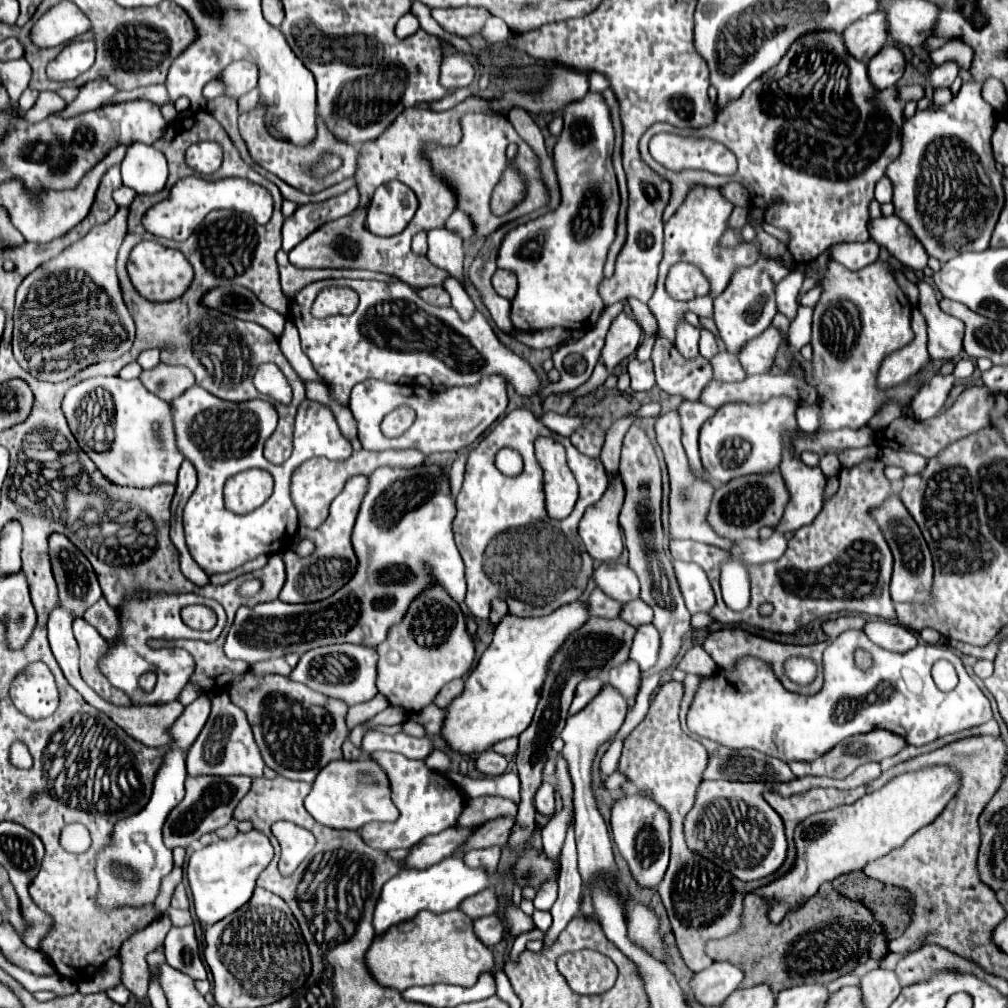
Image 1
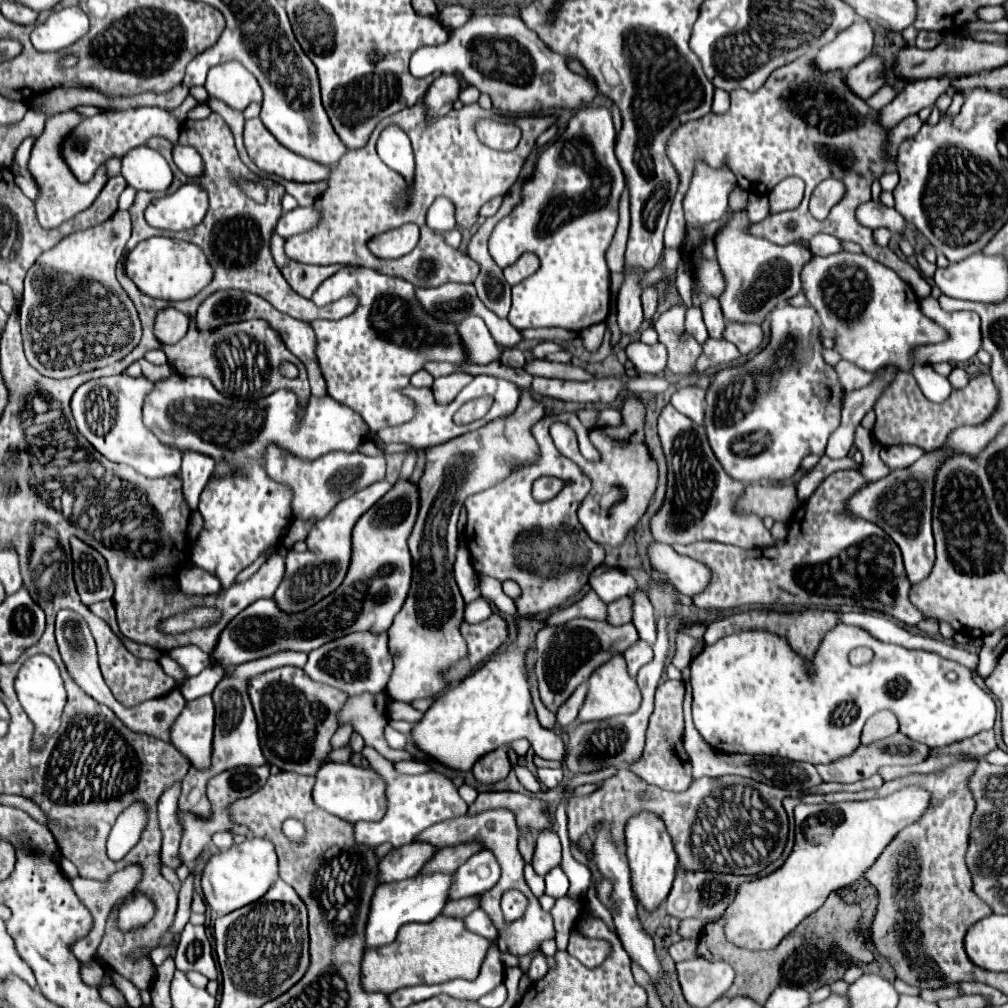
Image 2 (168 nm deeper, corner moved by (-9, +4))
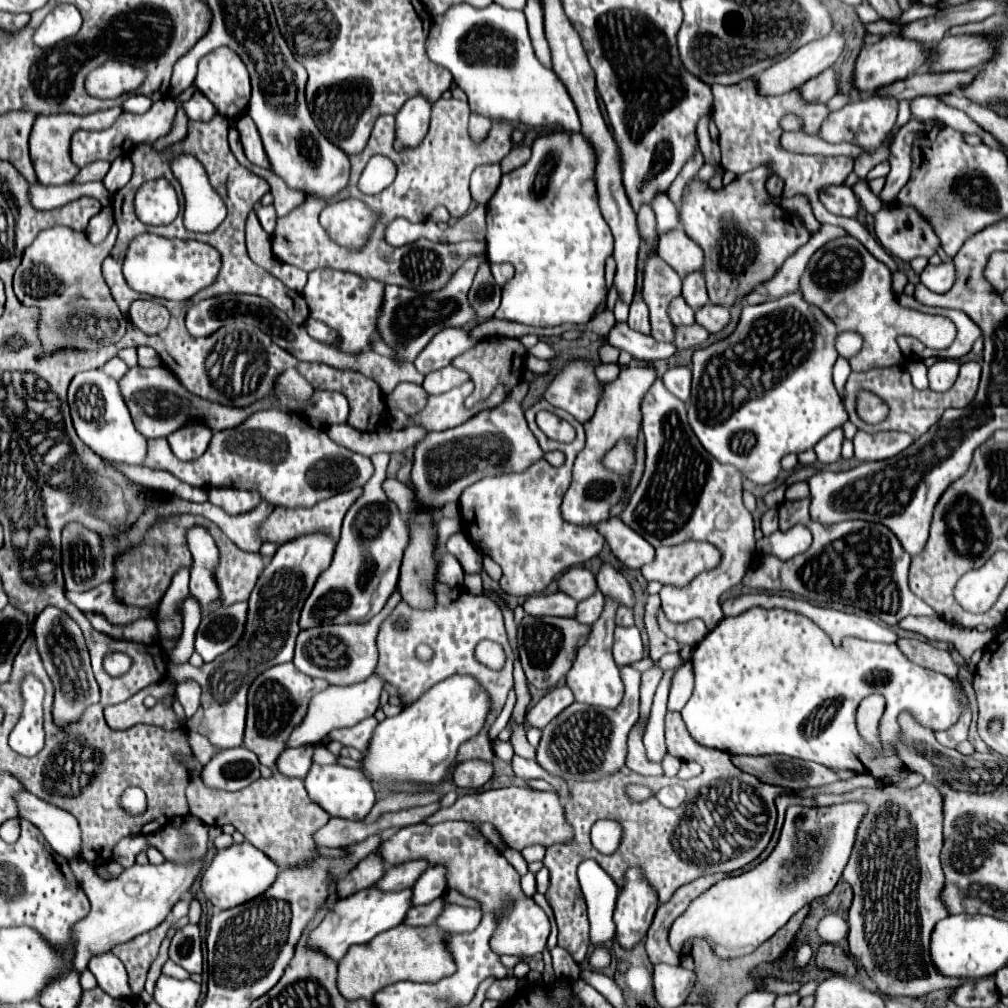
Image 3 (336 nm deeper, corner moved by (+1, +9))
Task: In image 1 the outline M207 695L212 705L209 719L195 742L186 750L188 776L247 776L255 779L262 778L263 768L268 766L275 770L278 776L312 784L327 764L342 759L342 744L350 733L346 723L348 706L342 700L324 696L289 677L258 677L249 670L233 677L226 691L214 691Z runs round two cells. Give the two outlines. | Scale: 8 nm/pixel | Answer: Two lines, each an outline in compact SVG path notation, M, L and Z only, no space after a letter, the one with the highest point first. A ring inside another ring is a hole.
M249 670L242 675L233 677L233 681L229 683L226 691L233 704L245 712L266 766L275 770L278 776L312 784L327 764L342 759L342 744L345 739L348 739L350 733L346 723L348 706L342 700L324 696L289 677L278 675L258 677Z
M227 691L208 693L211 700L211 712L205 726L189 750L186 750L186 768L188 776L247 776L262 778L266 764L255 742L252 728L241 708L230 700Z

